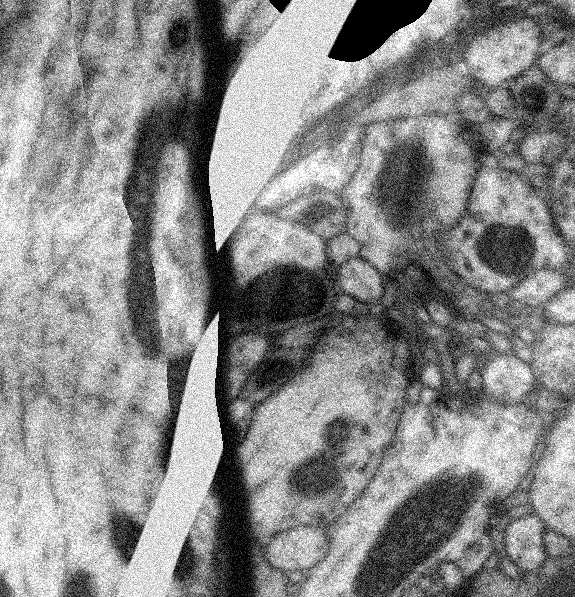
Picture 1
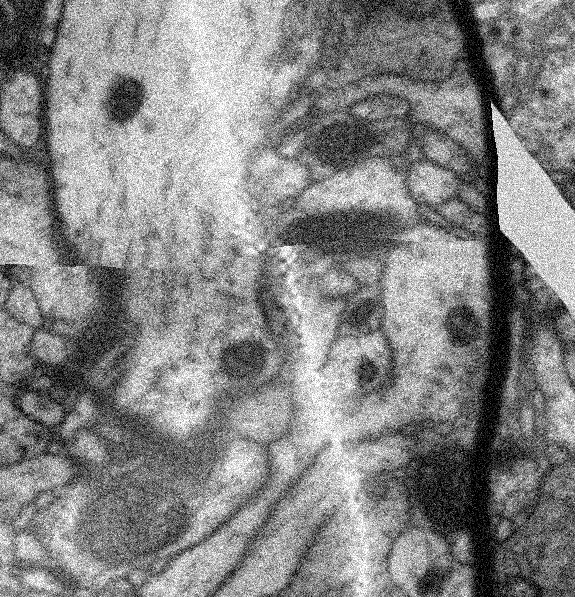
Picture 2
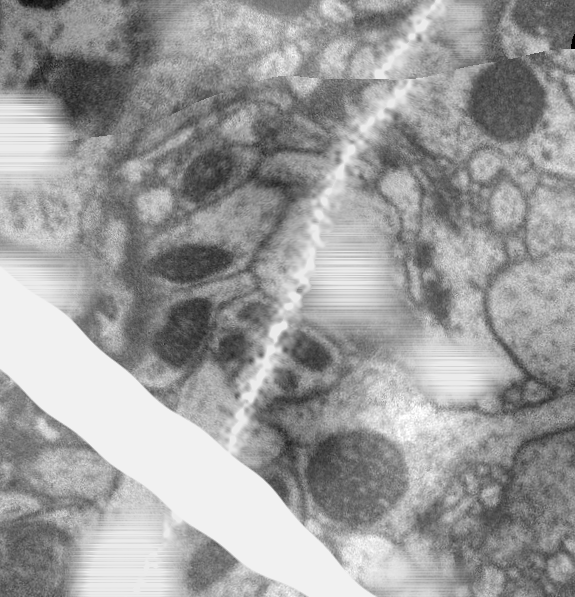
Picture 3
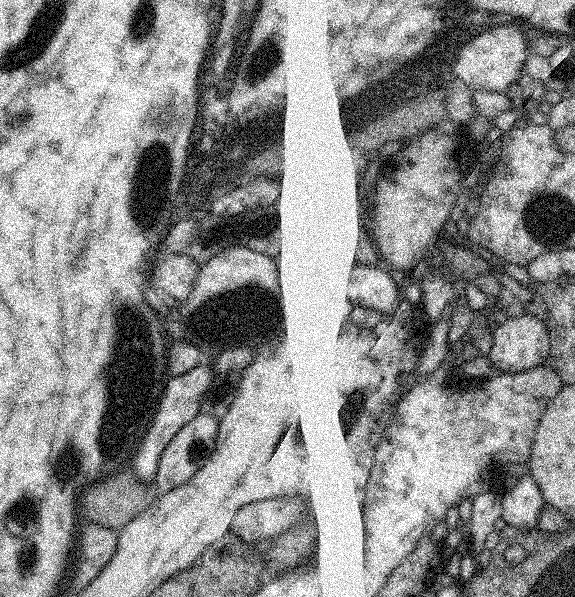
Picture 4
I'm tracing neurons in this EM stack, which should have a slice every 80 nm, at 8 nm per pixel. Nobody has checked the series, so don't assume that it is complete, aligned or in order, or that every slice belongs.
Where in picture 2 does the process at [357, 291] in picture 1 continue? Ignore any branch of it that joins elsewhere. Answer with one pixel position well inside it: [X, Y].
[430, 185]

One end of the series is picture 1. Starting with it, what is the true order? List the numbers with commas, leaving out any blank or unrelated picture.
1, 4, 2, 3

